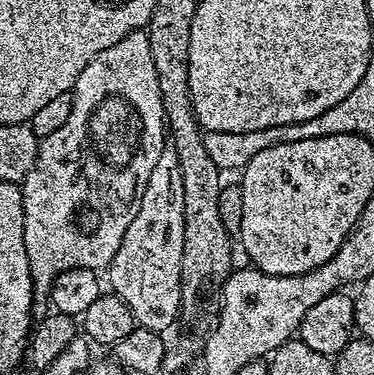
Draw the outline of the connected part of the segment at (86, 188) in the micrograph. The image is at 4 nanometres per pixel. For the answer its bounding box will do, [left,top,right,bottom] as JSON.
[21,31,165,292]

